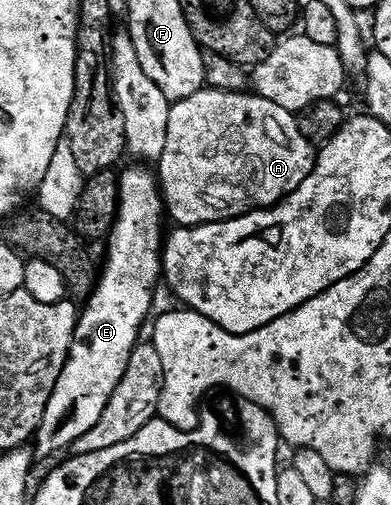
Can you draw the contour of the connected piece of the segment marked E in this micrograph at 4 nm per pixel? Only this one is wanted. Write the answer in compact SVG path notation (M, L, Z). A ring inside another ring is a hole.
M151 169L128 170L119 175L120 207L116 213L116 223L112 233L106 239L108 259L98 274L96 289L88 295L79 311L76 320L74 340L70 344L70 352L66 364L62 368L62 376L58 376L58 384L54 384L54 392L50 396L50 404L46 404L46 412L42 416L42 424L34 435L34 450L37 455L48 458L59 450L67 451L76 443L78 436L86 436L98 420L102 420L102 412L106 412L106 404L110 404L110 396L114 396L114 388L122 380L126 372L126 364L130 360L133 348L141 341L140 325L148 318L152 310L152 293L156 290L156 281L162 278L162 234L160 238L160 221L165 221L164 200L160 197L160 184Z

